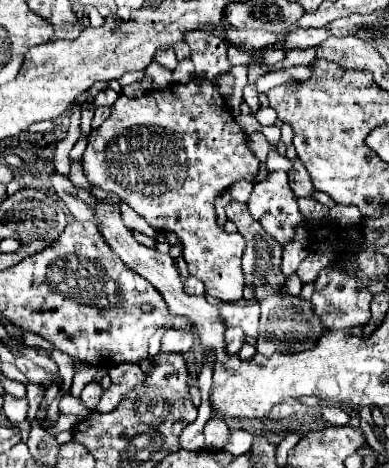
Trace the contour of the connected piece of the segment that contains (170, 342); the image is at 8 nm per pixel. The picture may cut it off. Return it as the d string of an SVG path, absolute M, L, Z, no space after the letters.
M169 329L163 337L163 351L171 353L171 351L179 351L179 353L185 353L191 349L191 341L181 341L181 333L179 329Z

